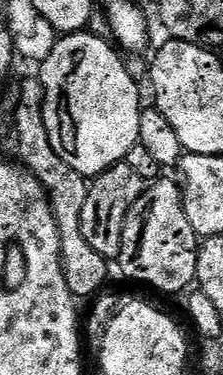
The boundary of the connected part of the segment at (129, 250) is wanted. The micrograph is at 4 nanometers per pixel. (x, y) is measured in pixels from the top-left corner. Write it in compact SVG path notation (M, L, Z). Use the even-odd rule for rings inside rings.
M162 176L148 183L139 200L135 200L123 224L119 259L123 277L142 282L161 294L188 291L197 276L199 239L195 228L191 228L191 220L187 220L182 187L174 179L173 182L168 176Z

